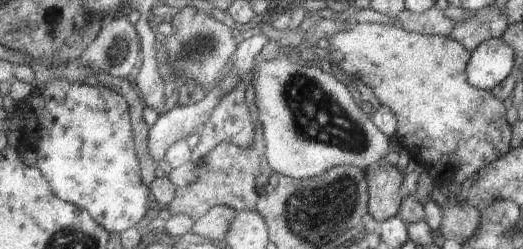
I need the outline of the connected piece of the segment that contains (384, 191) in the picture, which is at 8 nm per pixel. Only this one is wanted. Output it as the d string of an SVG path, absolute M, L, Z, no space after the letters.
M373 166L367 168L370 172L369 184L369 215L377 222L398 217L400 205L406 194L402 183L404 176L396 168Z

